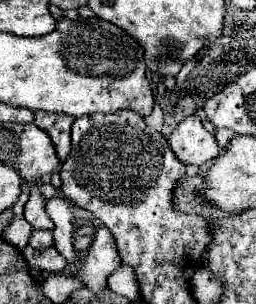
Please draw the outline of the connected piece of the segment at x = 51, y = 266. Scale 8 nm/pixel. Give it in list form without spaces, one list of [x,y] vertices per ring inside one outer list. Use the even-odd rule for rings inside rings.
[[[26,246],[22,250],[26,262],[32,266],[32,268],[38,268],[42,272],[62,272],[64,266],[66,266],[66,260],[60,256],[60,252],[52,246],[52,248],[46,248],[46,250],[34,250],[30,246]]]

